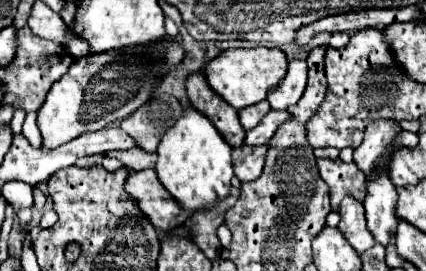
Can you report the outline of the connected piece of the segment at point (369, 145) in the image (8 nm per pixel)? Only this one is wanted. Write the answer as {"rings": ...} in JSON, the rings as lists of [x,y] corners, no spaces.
{"rings":[[[372,122],[364,134],[364,142],[354,150],[354,162],[364,174],[370,174],[374,162],[386,154],[388,144],[400,132],[398,122]]]}

